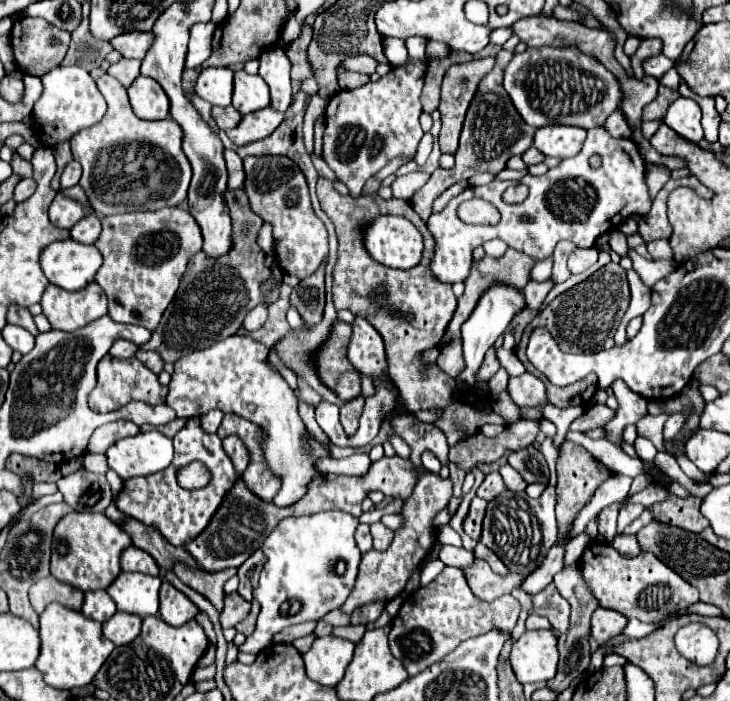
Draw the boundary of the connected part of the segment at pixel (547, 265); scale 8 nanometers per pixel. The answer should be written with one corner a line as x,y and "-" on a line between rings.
547,258
547,262
539,262
539,264
535,264
535,268
533,268
533,272
531,272
531,276
533,276
533,280
547,280
549,276
551,276
551,268
553,268
553,258

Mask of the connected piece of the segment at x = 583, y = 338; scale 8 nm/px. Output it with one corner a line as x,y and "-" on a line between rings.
609,262
585,282
559,294
551,304
545,306
545,310
541,310
531,320
531,324
533,328
537,326
549,328
551,336
557,338
559,344
575,346
575,352
591,352
593,348
611,348
615,344
613,336
629,306
629,298
631,296
625,270
619,264

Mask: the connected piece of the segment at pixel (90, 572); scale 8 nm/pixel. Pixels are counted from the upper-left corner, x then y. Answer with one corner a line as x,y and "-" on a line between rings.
71,512
65,514
53,530
51,546
51,574
83,592
107,588
119,574
119,556
125,548
131,546
129,534
111,522
105,514
93,512

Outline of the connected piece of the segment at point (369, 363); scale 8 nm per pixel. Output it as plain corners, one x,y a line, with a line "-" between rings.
355,318
351,328
353,328
353,334
347,346
349,362
369,378
381,374
387,364
383,338
369,322
365,322
365,318

